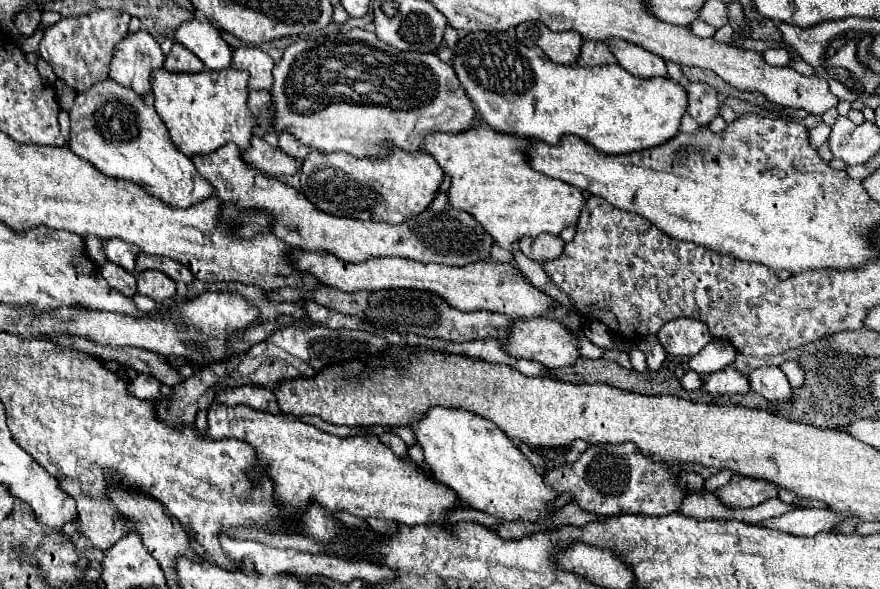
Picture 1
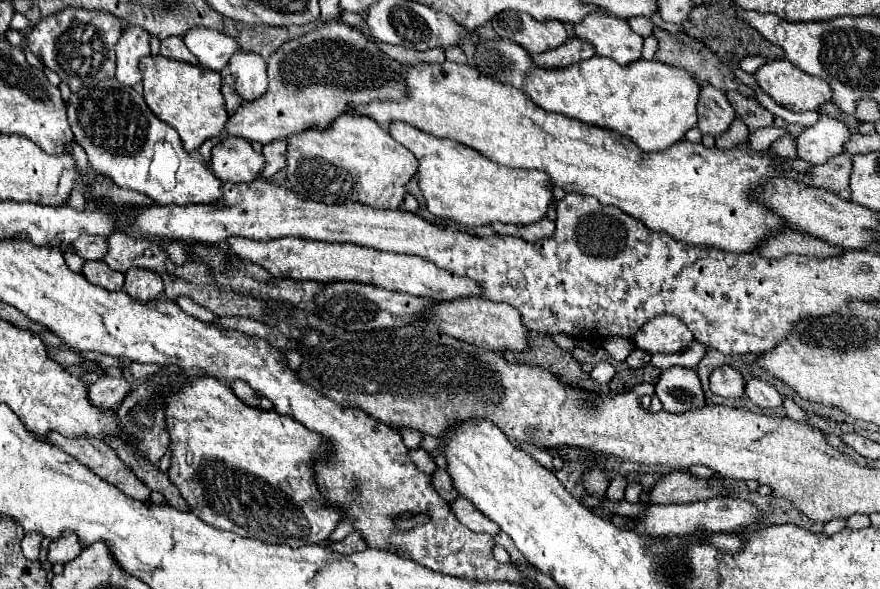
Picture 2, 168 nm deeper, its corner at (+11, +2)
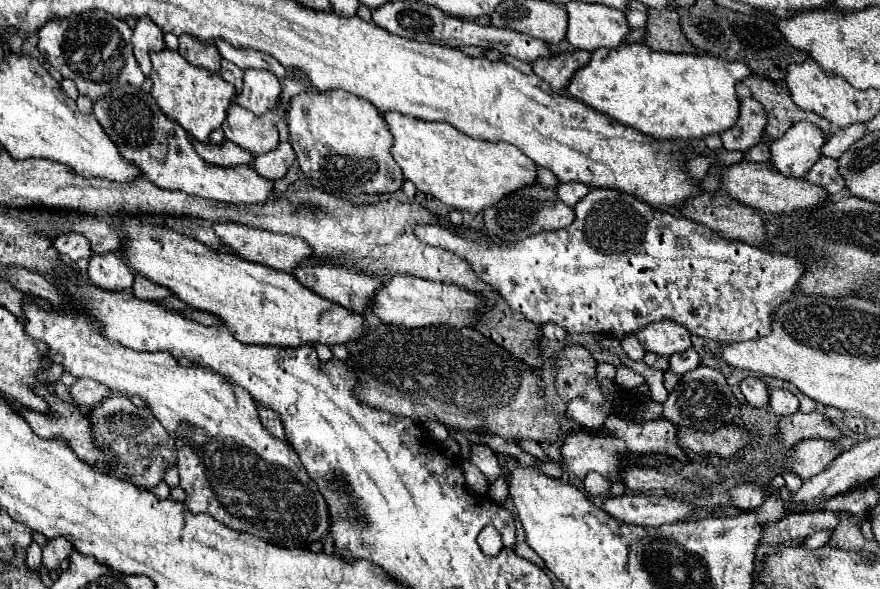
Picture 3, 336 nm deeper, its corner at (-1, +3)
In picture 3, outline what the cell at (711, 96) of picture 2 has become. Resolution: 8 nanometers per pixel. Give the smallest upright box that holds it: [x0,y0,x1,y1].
[721,98,767,150]

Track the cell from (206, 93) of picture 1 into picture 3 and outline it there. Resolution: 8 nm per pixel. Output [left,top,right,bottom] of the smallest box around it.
[149,48,235,142]

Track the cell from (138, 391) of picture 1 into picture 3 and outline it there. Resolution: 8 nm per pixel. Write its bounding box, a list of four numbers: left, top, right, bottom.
[69,380,109,412]

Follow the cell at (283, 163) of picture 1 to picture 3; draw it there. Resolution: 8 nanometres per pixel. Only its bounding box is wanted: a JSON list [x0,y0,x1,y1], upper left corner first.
[191,138,251,166]

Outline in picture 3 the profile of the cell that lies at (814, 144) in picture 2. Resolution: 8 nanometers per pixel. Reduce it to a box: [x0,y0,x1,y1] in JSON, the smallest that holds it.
[769,122,827,178]

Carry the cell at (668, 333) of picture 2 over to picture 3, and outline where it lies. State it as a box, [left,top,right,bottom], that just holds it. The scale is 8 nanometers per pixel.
[635,320,691,356]

